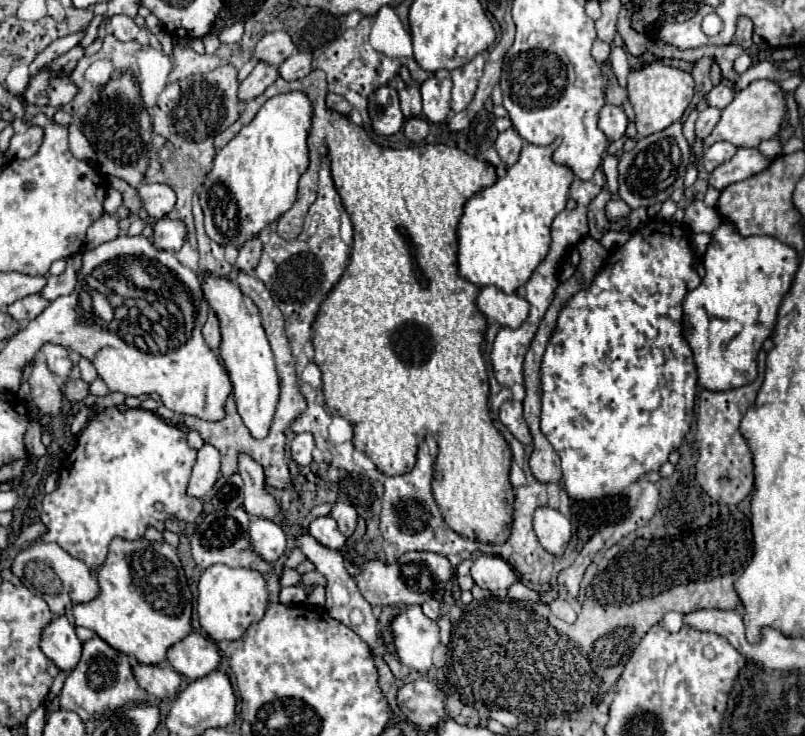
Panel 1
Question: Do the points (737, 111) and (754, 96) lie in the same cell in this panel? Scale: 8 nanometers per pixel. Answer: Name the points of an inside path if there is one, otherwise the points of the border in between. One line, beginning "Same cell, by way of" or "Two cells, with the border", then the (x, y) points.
Same cell, by way of (744, 100)

